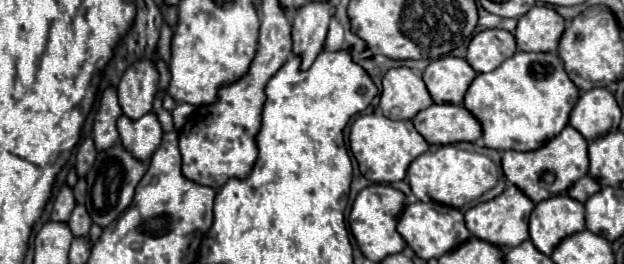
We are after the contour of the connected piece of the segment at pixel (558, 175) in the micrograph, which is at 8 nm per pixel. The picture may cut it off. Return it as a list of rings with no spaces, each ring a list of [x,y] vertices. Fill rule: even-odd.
[[[566,126],[556,138],[540,146],[532,152],[520,150],[504,150],[502,152],[502,170],[504,176],[518,186],[532,202],[546,200],[548,196],[568,194],[568,190],[588,174],[588,142],[586,138],[572,126]],[[544,176],[552,176],[550,182],[544,182]]]

